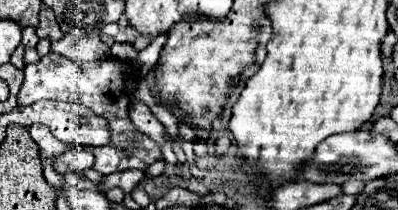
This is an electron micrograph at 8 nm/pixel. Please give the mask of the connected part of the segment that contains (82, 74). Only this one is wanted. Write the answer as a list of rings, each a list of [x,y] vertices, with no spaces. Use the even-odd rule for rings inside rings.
[[[49,52],[47,56],[43,56],[39,62],[35,64],[29,64],[25,66],[25,82],[21,86],[21,92],[19,92],[19,104],[31,104],[31,102],[37,102],[37,100],[65,100],[65,102],[79,102],[79,104],[85,104],[87,108],[91,108],[95,114],[107,118],[109,126],[111,126],[111,142],[107,142],[107,146],[99,146],[97,150],[97,172],[101,174],[113,174],[113,172],[123,172],[123,170],[129,170],[129,168],[137,168],[137,170],[145,170],[147,166],[151,166],[153,162],[157,160],[163,160],[163,154],[159,150],[159,146],[147,136],[147,134],[141,134],[135,124],[129,120],[129,80],[131,80],[131,72],[133,72],[133,66],[127,64],[127,62],[121,62],[121,60],[97,60],[97,62],[85,62],[83,66],[81,64],[75,64],[73,60],[65,58],[65,56],[59,56],[55,52]]]

